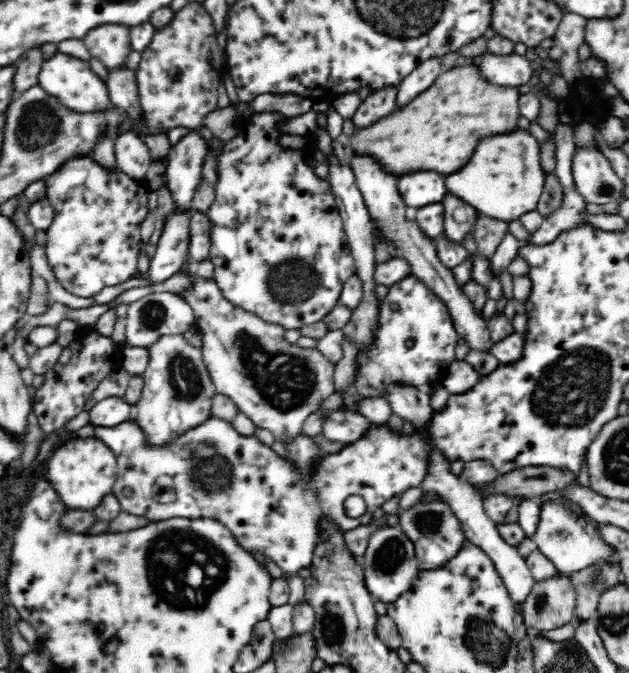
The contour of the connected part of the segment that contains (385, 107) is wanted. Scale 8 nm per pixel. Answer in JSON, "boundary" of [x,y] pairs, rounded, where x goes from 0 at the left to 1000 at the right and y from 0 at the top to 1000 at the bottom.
{"boundary":[[[609,128],[601,135],[593,135],[585,146],[572,153],[569,166],[561,171],[561,184],[569,190],[588,187],[598,178],[617,172],[630,160],[634,128]]]}

